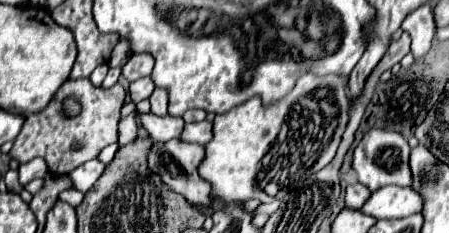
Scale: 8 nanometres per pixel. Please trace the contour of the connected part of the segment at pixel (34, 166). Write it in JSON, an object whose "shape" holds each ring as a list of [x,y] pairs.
{"shape":[[[33,158],[33,160],[19,166],[19,180],[21,180],[23,186],[27,186],[35,178],[45,178],[47,172],[49,172],[47,162],[41,160],[41,158]]]}

